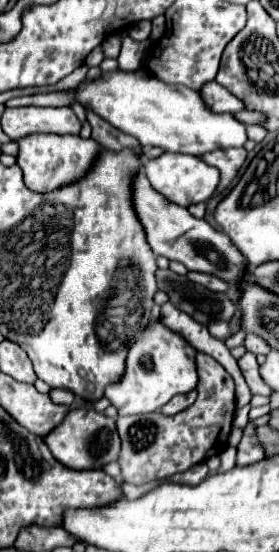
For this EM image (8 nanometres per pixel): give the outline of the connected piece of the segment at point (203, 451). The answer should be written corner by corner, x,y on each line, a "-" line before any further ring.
197,354
199,386
197,400
175,416
151,412
145,416
119,416
117,432
121,436
121,458
117,464
121,476
129,484
147,484
167,480
173,474
185,472
191,466
221,454
227,448
231,420
235,414
235,384
227,370
207,354

